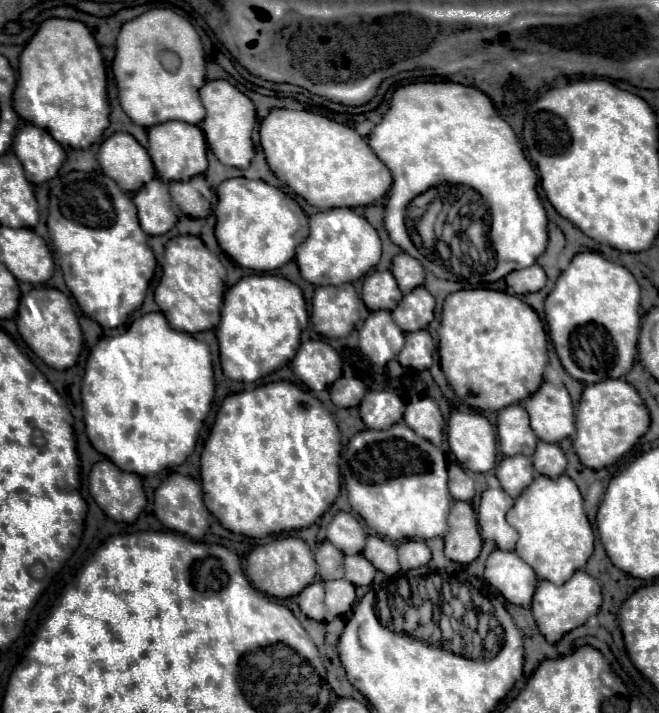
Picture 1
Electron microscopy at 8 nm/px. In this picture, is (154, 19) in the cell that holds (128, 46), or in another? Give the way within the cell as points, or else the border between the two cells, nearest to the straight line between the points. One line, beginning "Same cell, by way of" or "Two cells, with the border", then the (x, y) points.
Same cell, by way of (152, 33)

